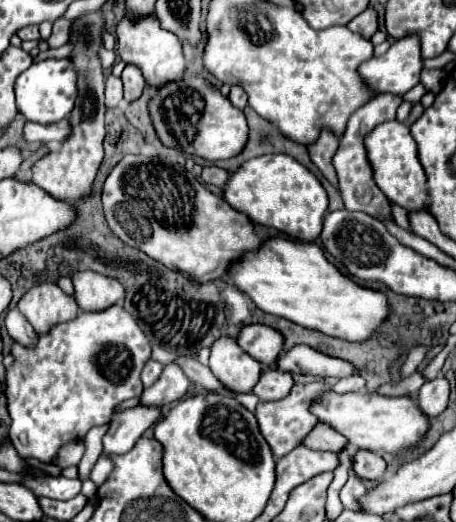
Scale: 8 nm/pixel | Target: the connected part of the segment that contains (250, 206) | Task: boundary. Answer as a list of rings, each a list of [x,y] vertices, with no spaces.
[[[261,155],[245,161],[225,183],[223,199],[233,209],[247,213],[253,223],[279,229],[301,241],[319,237],[327,211],[327,193],[319,179],[289,155]]]

